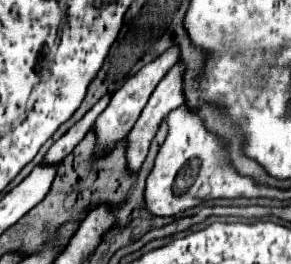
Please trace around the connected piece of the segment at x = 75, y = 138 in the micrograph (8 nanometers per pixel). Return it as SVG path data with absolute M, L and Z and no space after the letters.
M108 95L108 99L100 99L100 103L96 103L96 107L92 107L92 111L88 111L88 115L84 115L84 119L80 119L66 135L62 135L50 149L48 149L48 153L46 153L46 157L44 157L44 165L58 165L64 157L68 157L70 153L72 153L72 149L84 139L84 135L90 131L90 127L92 127L92 123L96 121L96 117L106 109L106 105L108 105L108 101L110 101L110 95Z

